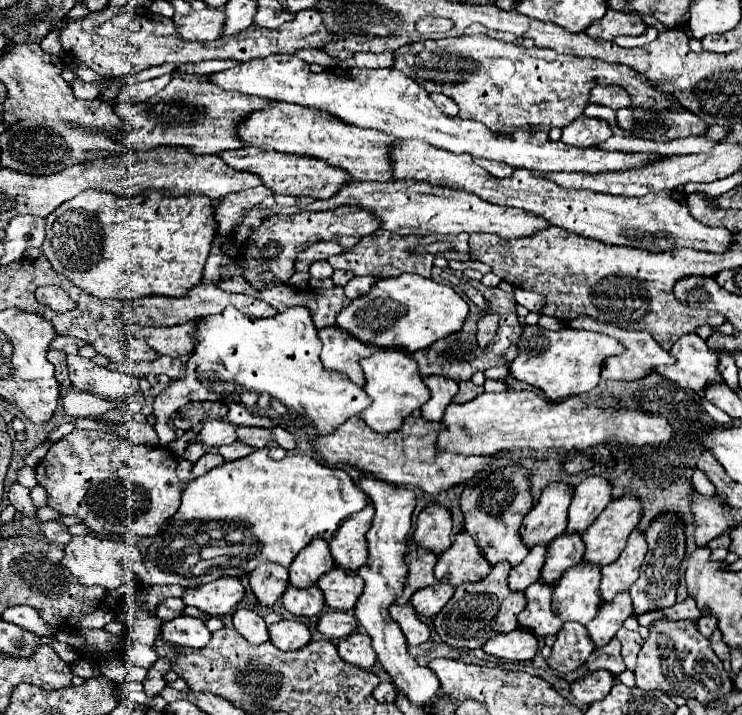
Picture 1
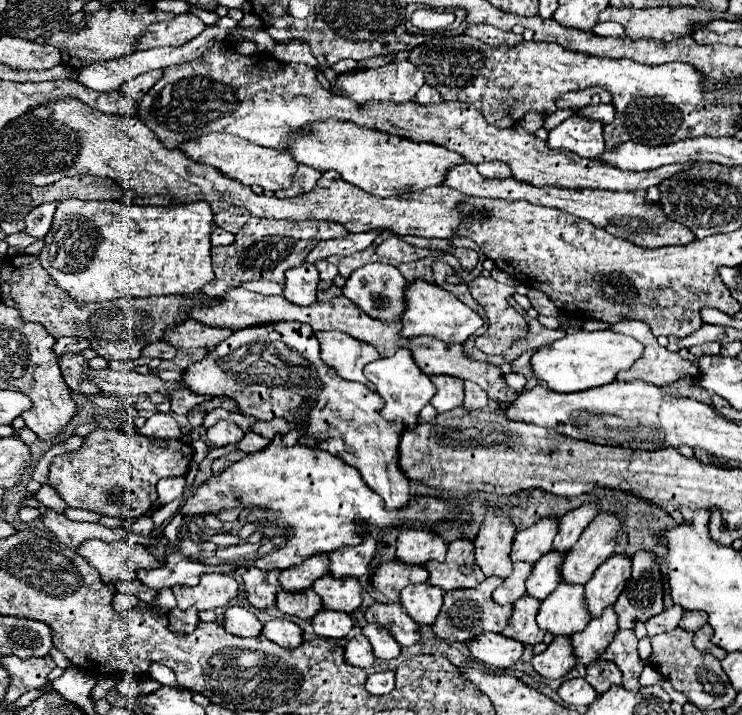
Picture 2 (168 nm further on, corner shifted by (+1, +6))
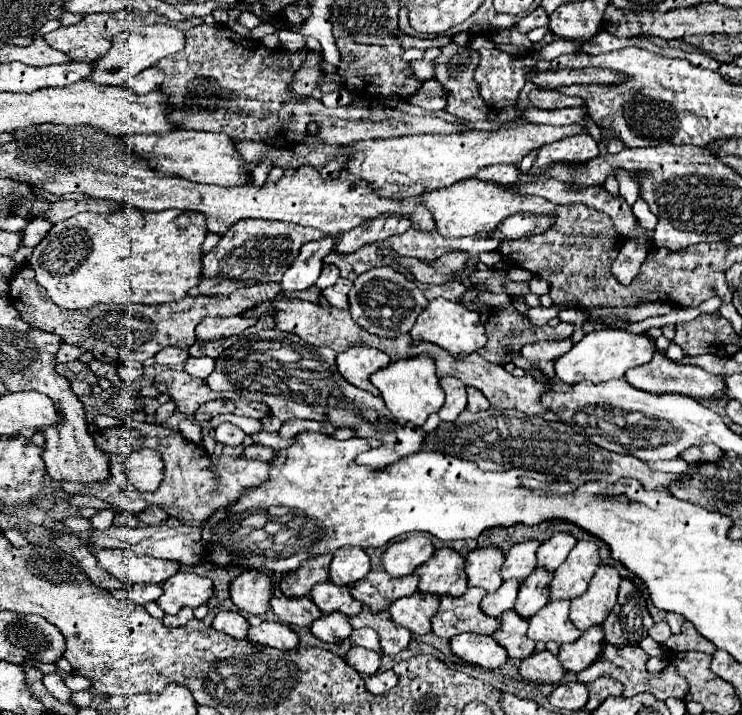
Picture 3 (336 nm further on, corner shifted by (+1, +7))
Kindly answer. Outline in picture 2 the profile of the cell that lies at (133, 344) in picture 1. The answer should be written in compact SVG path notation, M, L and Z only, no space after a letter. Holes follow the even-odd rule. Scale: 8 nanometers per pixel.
M160 342L160 344L148 344L142 352L142 356L148 358L162 358L162 360L172 360L180 354L180 348L168 344L168 342Z

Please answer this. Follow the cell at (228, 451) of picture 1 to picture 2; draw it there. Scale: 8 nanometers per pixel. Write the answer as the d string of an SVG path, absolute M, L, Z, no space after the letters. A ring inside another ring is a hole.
M248 432L248 434L244 434L244 438L238 442L240 450L246 452L246 454L260 452L260 450L264 450L268 444L270 444L270 440L264 438L264 436L260 436L260 434L256 434L256 432Z

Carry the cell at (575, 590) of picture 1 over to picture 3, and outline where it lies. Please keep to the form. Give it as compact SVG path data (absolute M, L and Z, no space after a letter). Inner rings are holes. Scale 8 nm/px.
M550 601L530 619L528 637L534 641L556 641L556 643L574 643L580 637L580 631L570 621L570 601Z

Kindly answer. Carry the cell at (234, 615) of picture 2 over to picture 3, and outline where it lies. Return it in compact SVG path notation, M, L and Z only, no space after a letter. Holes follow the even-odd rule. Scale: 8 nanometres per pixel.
M220 611L214 617L212 627L220 633L226 633L226 635L234 637L234 639L246 639L250 623L238 611Z

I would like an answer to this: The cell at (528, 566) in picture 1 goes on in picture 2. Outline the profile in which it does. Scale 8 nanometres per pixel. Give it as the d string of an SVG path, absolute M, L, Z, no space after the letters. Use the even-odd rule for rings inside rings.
M514 564L514 572L494 590L492 594L492 600L500 606L506 606L506 604L514 604L520 596L526 594L526 588L524 588L524 582L528 578L528 572L532 572L532 566L530 564Z

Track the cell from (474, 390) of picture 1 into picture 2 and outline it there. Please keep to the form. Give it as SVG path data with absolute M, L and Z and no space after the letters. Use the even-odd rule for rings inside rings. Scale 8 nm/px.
M464 382L464 388L466 388L466 398L464 398L466 410L478 410L478 408L484 408L488 404L488 396L478 384Z

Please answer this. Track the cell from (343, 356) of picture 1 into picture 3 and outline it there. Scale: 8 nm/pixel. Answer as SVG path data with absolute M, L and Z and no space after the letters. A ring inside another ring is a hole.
M350 347L348 351L342 351L338 353L336 357L336 365L338 365L338 371L340 375L364 389L364 391L370 391L372 395L378 395L378 389L370 383L370 375L374 371L378 371L380 367L386 367L390 363L388 355L384 355L384 351L376 351L372 347Z

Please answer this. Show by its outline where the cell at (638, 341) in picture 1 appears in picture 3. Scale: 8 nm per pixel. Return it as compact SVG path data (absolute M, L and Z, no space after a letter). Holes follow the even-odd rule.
M654 347L654 357L650 363L632 367L632 371L626 371L626 381L632 387L644 389L648 393L682 393L682 395L690 395L696 399L702 399L702 397L714 399L714 397L724 395L724 379L722 377L706 373L698 365L682 365L678 361L672 361L664 353L660 353L656 347Z

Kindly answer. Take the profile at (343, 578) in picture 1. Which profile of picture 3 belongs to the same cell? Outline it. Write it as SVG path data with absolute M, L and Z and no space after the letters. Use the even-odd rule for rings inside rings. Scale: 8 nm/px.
M324 581L324 583L318 583L316 587L312 587L310 597L320 607L320 611L326 615L332 611L340 611L340 613L352 617L362 609L362 603L350 595L348 587L334 585L330 581Z

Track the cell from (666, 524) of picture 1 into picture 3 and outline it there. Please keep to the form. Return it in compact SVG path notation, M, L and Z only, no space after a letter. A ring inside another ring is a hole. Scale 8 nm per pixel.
M624 579L618 591L618 601L604 621L606 643L616 647L622 647L626 643L638 645L648 635L648 629L652 625L654 619L648 613L642 587L632 579Z

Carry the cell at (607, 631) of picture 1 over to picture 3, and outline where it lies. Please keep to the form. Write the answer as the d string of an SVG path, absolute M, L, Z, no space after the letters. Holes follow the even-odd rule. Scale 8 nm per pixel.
M596 625L584 631L578 641L560 645L558 657L566 671L578 673L598 659L602 647L604 647L604 631L602 631L602 625Z

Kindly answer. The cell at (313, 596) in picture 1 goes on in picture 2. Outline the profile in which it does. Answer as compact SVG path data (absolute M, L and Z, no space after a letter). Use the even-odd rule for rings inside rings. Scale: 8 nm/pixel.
M308 588L304 592L284 592L284 590L280 590L276 594L276 606L278 606L280 612L284 612L288 616L302 618L302 620L310 620L322 610L320 598L316 598L312 588Z

